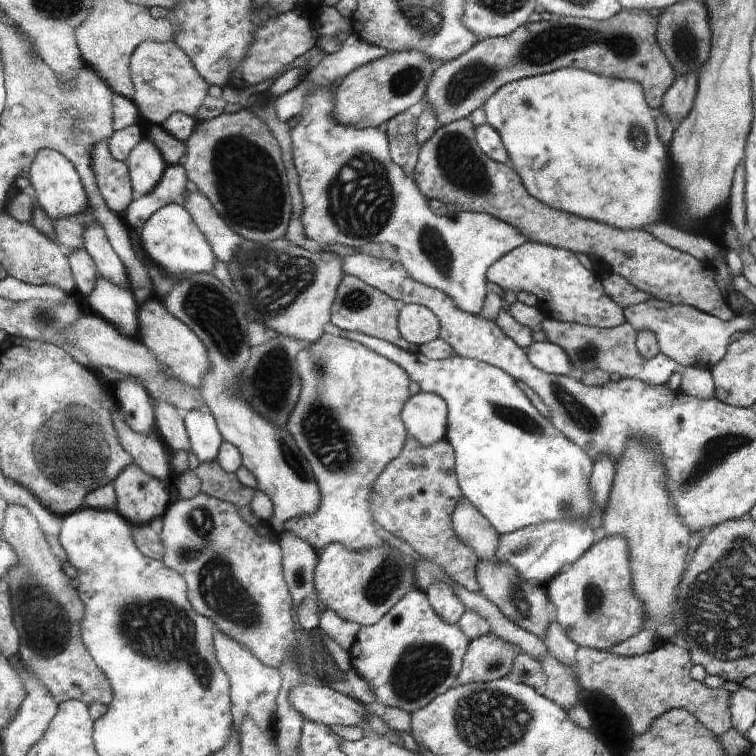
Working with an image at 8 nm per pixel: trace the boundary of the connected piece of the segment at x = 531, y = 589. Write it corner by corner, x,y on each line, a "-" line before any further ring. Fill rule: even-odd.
479,559
477,574
479,593
493,602
508,620
541,639
546,637
550,624
556,618
556,609
545,586
522,578
519,571
507,562

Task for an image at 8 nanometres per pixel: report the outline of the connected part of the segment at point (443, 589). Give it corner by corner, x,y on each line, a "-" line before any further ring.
434,581
431,586
425,590
430,599
432,608
445,621
457,623
466,610
465,606
455,595
454,589
445,582

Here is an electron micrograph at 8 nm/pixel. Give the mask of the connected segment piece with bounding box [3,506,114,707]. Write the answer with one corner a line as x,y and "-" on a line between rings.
9,506
3,529
3,538
20,556
20,566
11,572
10,584
15,602
16,627
23,636
21,658
24,664
36,674
42,686
50,692
54,702
59,705
68,700
78,700
88,706
102,704
106,707
114,701
111,683
100,671
98,664
92,659
90,652
83,644
82,621
84,619
84,604
79,598
79,592
71,584
71,578
62,570
58,556
50,548
46,536
39,527
38,520
26,506

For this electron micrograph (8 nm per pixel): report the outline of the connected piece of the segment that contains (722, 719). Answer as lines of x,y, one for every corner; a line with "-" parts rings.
670,642
652,652
627,657
608,650
578,647
575,669
581,688
598,691
615,702
628,718
635,734
641,735
650,731
655,720
670,709
684,709
695,714
710,732
719,737
734,725
730,712
731,686
713,689
703,681
692,680
690,655
688,650
678,648

